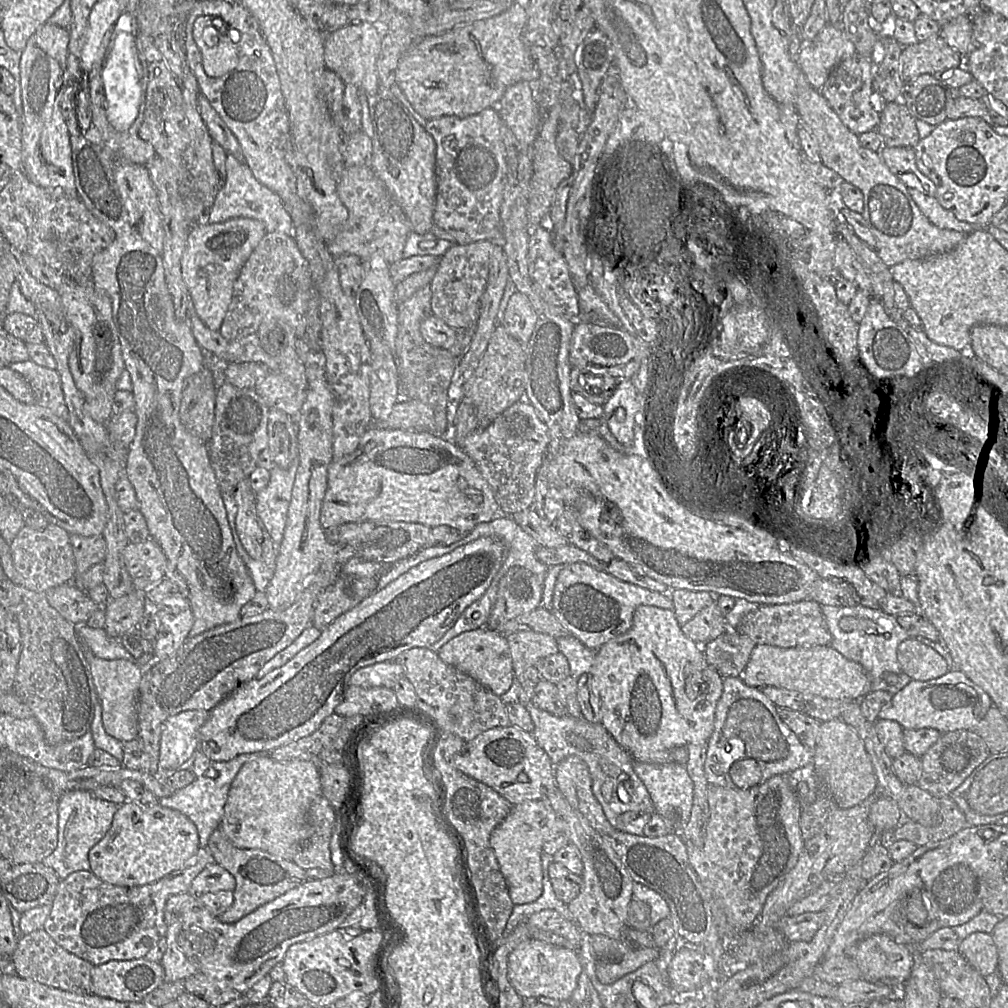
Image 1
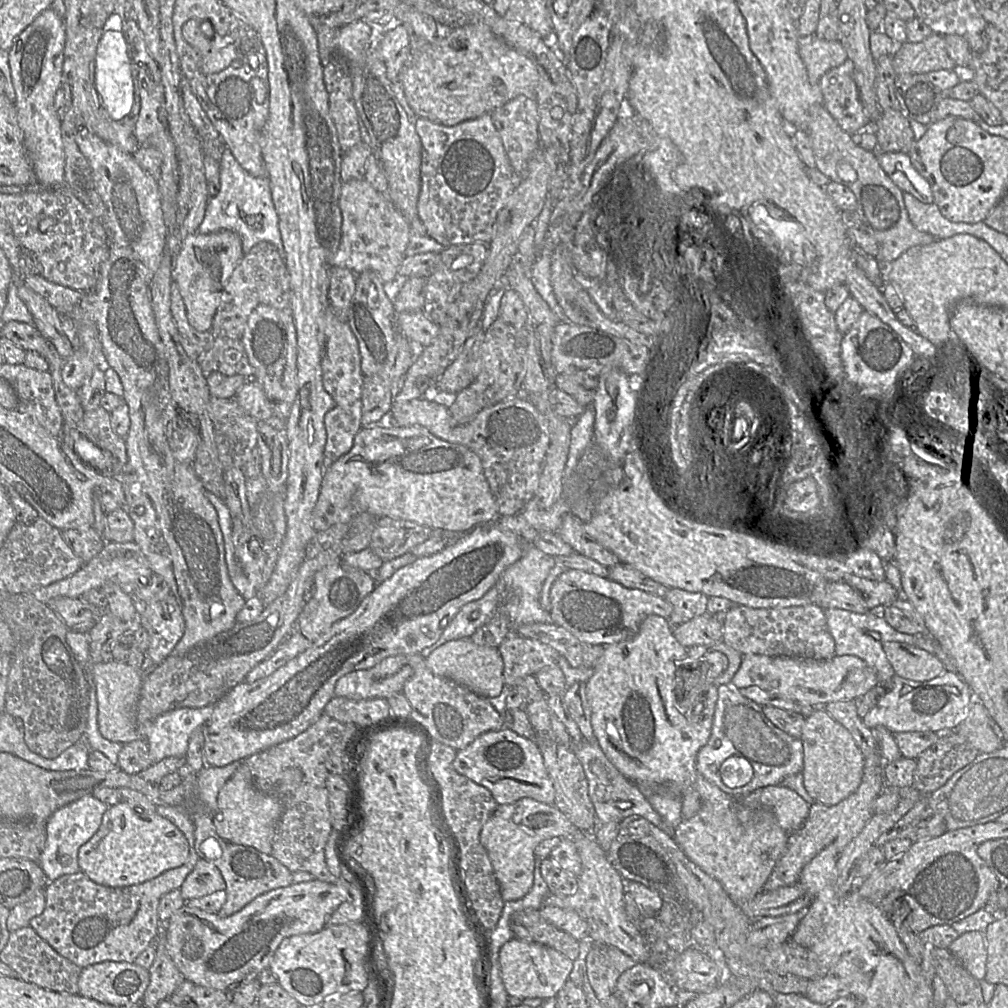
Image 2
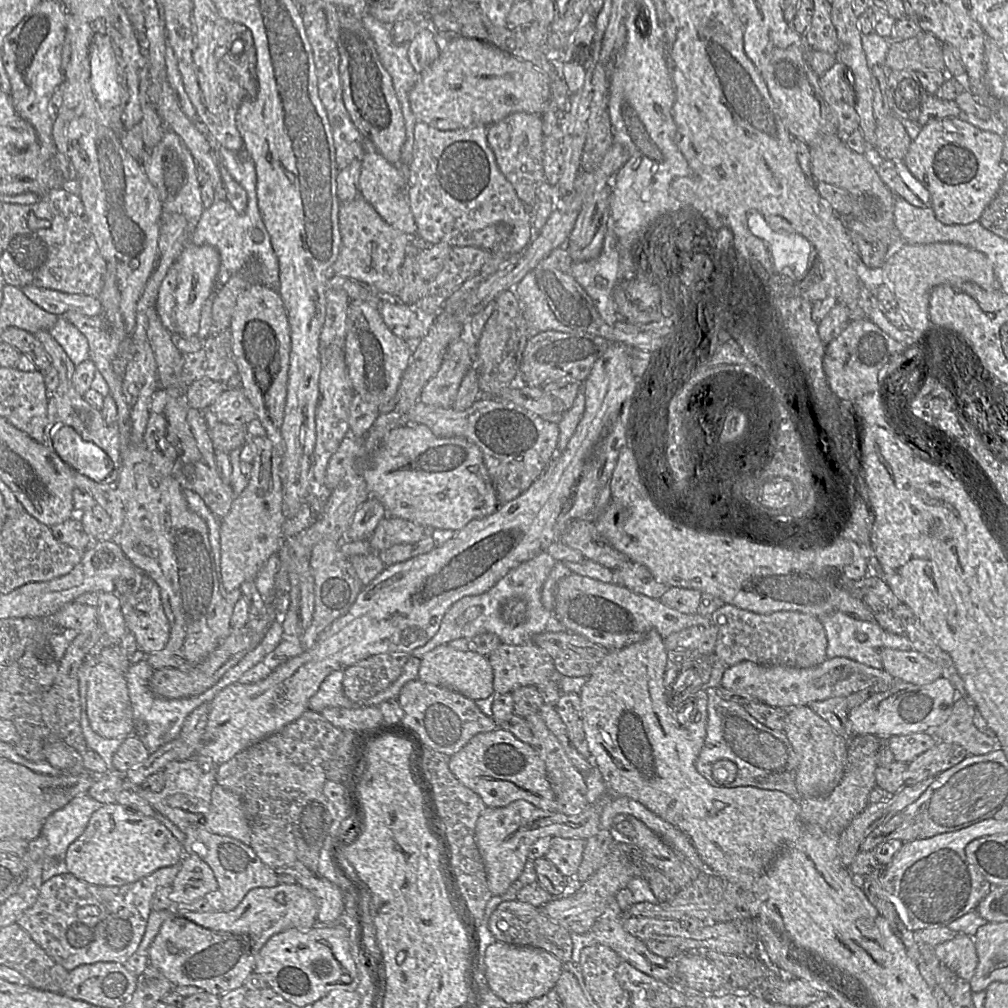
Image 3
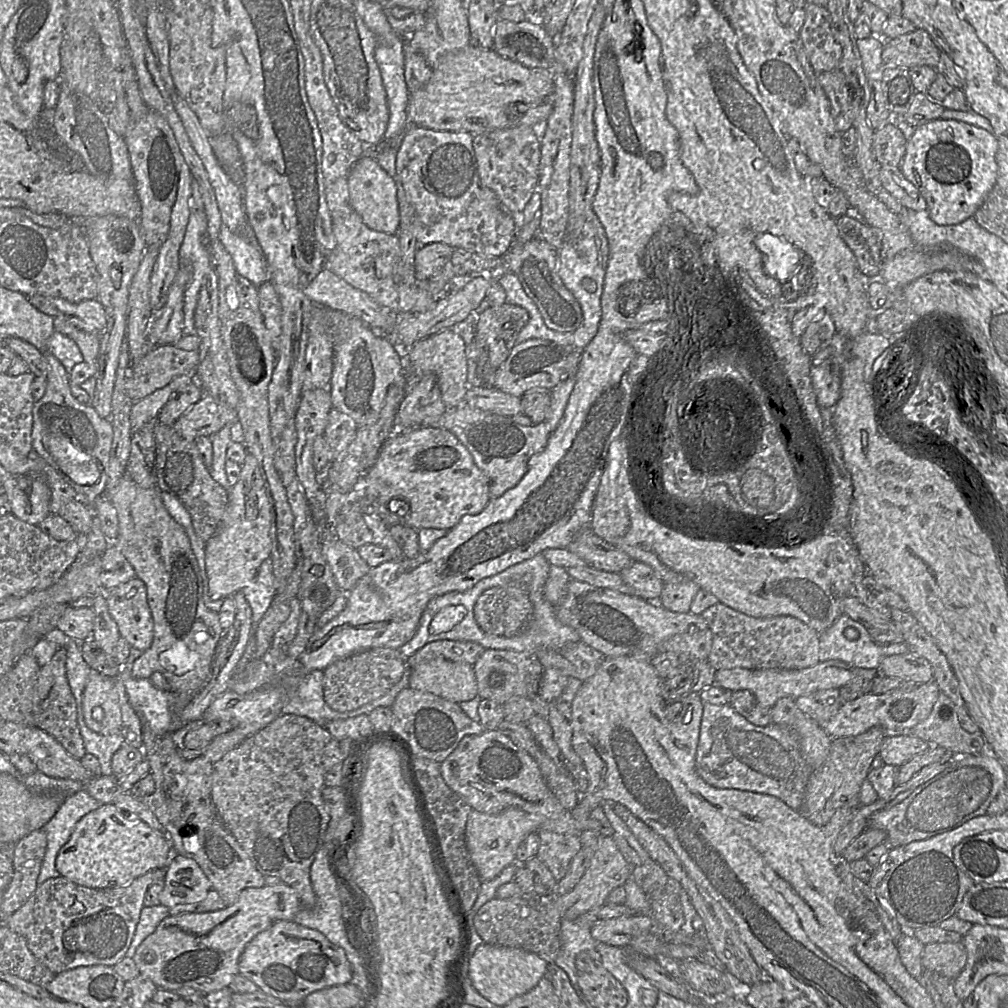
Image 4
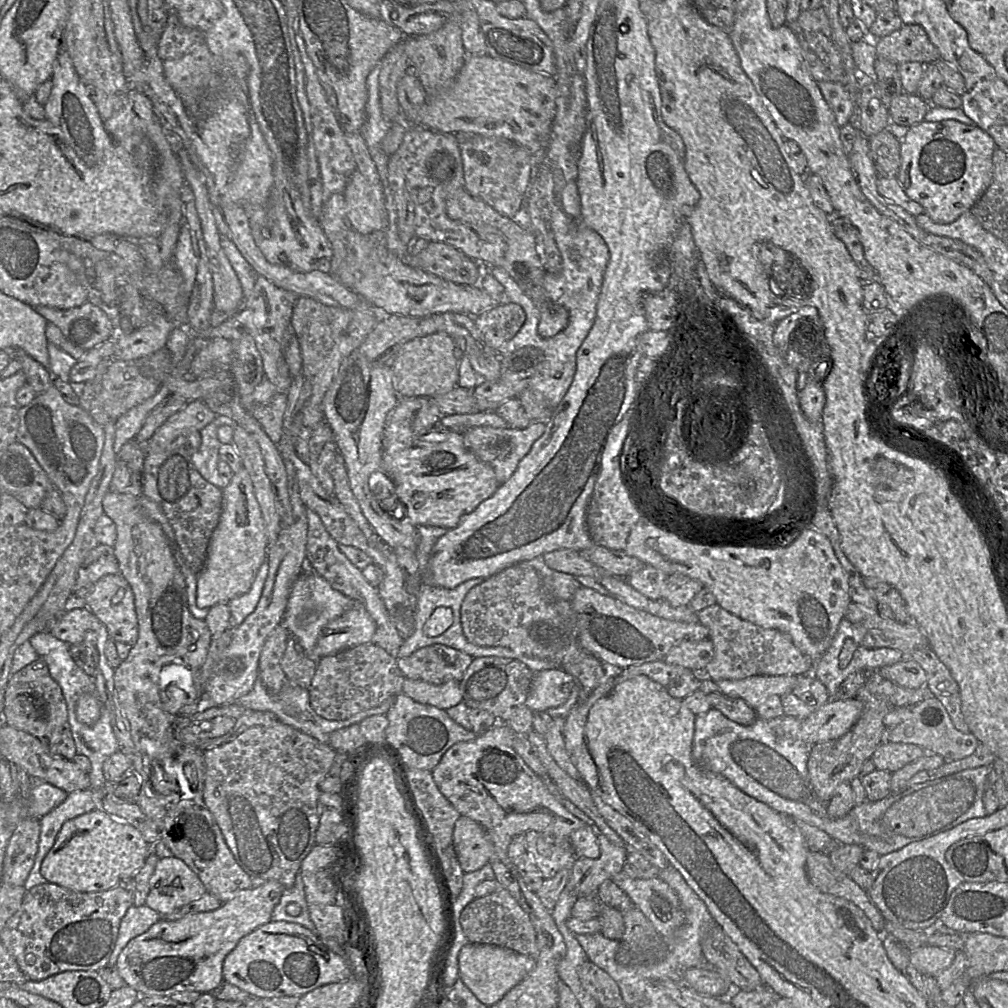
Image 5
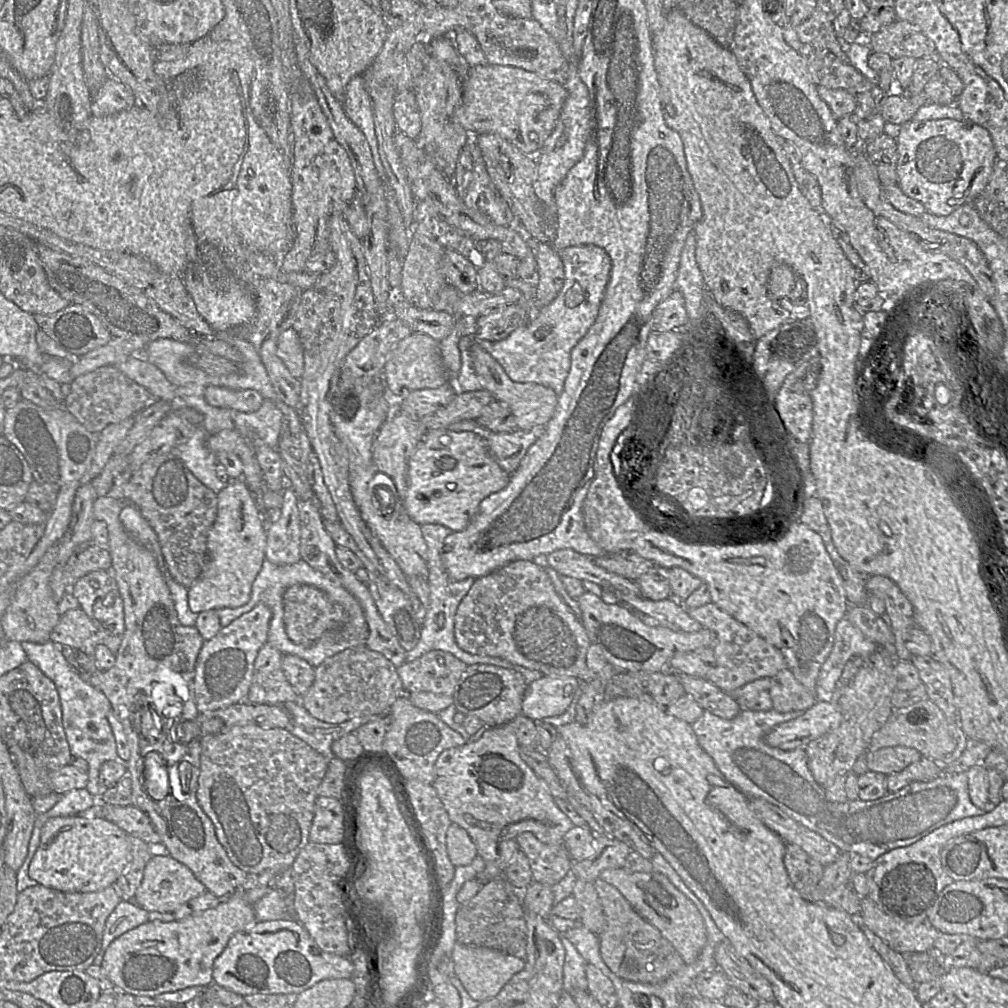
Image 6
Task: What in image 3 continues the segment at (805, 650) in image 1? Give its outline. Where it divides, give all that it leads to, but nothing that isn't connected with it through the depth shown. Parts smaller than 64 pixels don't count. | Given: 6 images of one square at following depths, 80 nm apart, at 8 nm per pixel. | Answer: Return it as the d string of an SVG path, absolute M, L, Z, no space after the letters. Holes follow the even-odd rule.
M845 657L826 659L810 668L783 665L761 665L742 661L727 667L720 685L728 690L745 691L755 699L772 707L809 706L815 701L832 697L846 698L878 682L893 683L894 678L884 669L876 669Z

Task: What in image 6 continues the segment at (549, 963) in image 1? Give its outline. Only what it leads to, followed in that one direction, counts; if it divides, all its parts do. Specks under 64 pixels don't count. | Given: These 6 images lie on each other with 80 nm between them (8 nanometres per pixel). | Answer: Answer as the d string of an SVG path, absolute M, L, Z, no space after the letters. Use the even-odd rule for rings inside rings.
M456 943L453 952L453 971L468 994L478 1002L495 997L513 975L523 970L525 961L505 952L475 945Z

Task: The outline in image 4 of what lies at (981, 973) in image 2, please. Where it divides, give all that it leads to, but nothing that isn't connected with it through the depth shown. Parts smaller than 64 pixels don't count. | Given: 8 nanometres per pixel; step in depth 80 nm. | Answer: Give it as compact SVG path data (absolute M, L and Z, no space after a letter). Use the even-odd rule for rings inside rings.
M963 942L931 943L924 946L921 960L926 971L954 979L966 966L967 953Z

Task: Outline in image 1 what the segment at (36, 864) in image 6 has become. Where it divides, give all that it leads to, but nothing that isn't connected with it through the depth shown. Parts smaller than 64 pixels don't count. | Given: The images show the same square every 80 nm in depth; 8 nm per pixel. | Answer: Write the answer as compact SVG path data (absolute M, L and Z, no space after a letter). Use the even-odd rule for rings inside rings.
M128 801L118 808L110 829L89 851L88 859L90 871L103 882L135 887L186 868L200 852L196 826L185 815L160 805L143 806Z

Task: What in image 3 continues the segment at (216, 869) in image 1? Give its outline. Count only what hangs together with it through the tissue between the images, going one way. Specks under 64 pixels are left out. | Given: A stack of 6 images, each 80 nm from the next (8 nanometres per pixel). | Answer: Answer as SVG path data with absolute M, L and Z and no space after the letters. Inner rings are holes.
M196 854L185 855L172 885L170 899L174 904L192 903L218 890L218 882L210 866Z

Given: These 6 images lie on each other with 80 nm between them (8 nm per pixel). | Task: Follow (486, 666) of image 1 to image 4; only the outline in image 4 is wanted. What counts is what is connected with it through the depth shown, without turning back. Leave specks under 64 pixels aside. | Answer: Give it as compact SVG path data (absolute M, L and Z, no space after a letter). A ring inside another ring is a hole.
M443 657L431 659L413 668L408 687L457 704L477 698L473 665Z

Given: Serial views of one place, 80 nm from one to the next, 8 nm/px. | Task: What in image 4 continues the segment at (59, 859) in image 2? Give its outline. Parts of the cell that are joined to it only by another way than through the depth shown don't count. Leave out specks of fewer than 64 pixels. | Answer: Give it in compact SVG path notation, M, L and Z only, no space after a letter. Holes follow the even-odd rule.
M85 789L66 797L53 818L44 826L47 848L37 878L38 885L60 876L56 859L60 849L69 841L77 823L100 805Z

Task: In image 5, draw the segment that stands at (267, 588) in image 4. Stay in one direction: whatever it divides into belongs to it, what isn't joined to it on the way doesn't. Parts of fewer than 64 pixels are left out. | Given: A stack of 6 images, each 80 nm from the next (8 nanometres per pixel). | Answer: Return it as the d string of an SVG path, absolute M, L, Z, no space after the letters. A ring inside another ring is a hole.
M265 562L260 567L249 591L228 602L231 614L229 625L231 628L240 625L247 616L254 612L262 596L268 574L269 564L268 562Z

